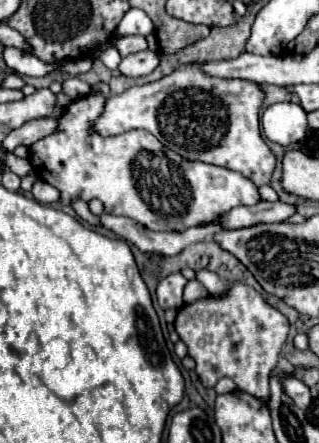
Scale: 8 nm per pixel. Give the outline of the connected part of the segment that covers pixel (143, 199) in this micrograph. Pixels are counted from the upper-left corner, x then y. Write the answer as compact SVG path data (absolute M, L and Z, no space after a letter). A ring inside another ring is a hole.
M99 92L73 100L59 118L57 130L29 146L29 160L35 172L47 184L59 188L63 204L69 204L75 196L83 198L85 202L99 198L105 204L105 212L133 218L149 230L187 230L203 222L213 222L219 216L231 212L235 206L251 206L261 200L259 188L243 174L213 164L183 160L181 156L163 148L163 144L147 130L129 130L117 136L101 136L93 126L95 120L99 120L103 114L105 100L107 98Z

